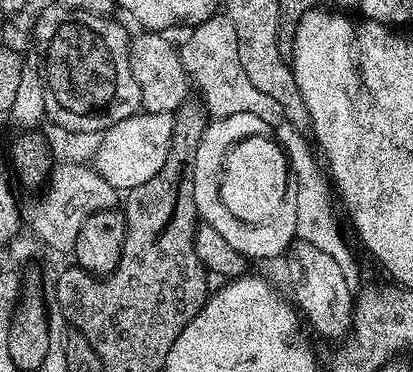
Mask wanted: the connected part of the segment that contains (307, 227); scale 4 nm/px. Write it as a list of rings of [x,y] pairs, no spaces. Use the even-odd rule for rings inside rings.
[[[281,122],[276,130],[277,142],[283,147],[288,161],[292,166],[293,179],[296,187],[297,207],[295,209],[296,235],[299,241],[304,241],[320,248],[327,255],[333,256],[342,268],[343,275],[348,285],[355,285],[360,276],[357,264],[354,262],[354,256],[351,250],[346,246],[344,238],[338,231],[338,222],[332,212],[330,196],[332,197],[329,183],[319,170],[318,164],[311,141],[304,138],[305,133],[300,131],[289,122]],[[312,150],[313,152],[312,152]],[[324,178],[325,180],[324,180]],[[329,190],[329,192],[328,192]]]

